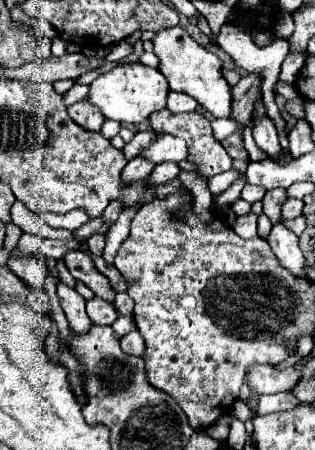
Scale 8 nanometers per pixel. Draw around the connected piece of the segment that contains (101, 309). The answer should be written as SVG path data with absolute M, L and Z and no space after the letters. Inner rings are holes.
M94 296L90 302L86 302L86 312L88 312L92 324L100 324L100 326L110 326L118 318L114 306L98 296Z

